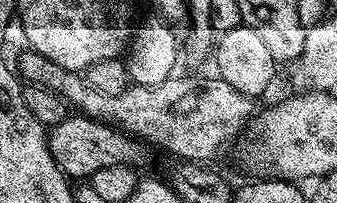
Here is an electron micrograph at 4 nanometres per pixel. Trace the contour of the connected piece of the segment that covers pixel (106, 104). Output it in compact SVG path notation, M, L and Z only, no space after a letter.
M26 48L23 51L18 58L18 66L16 62L16 70L31 87L52 91L73 109L75 106L79 115L103 120L155 147L163 146L182 162L213 163L210 162L213 158L220 157L234 141L237 143L243 137L248 123L256 114L252 99L236 92L232 84L217 76L198 79L171 76L164 80L164 84L131 85L122 94L108 96L104 92L96 92L96 88L92 88L79 71L60 68L60 64L52 64L48 56L40 56L40 52L35 50Z

